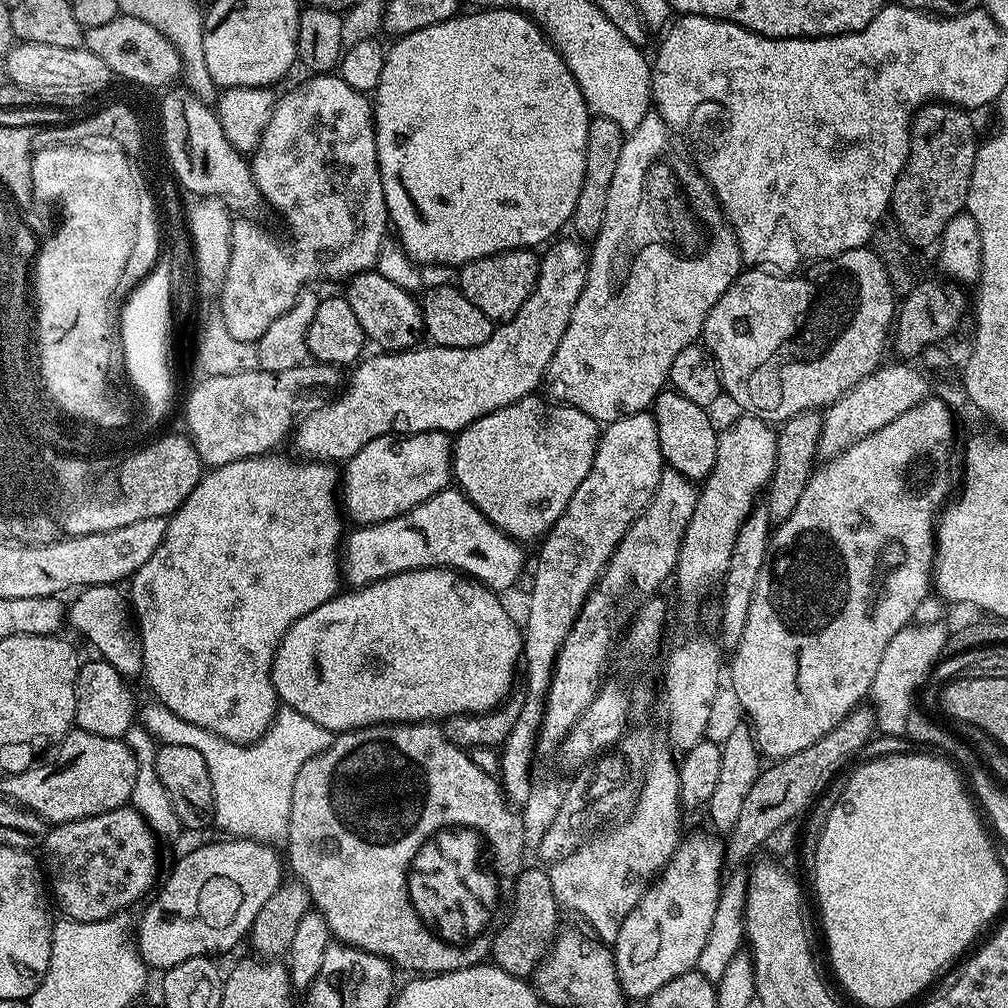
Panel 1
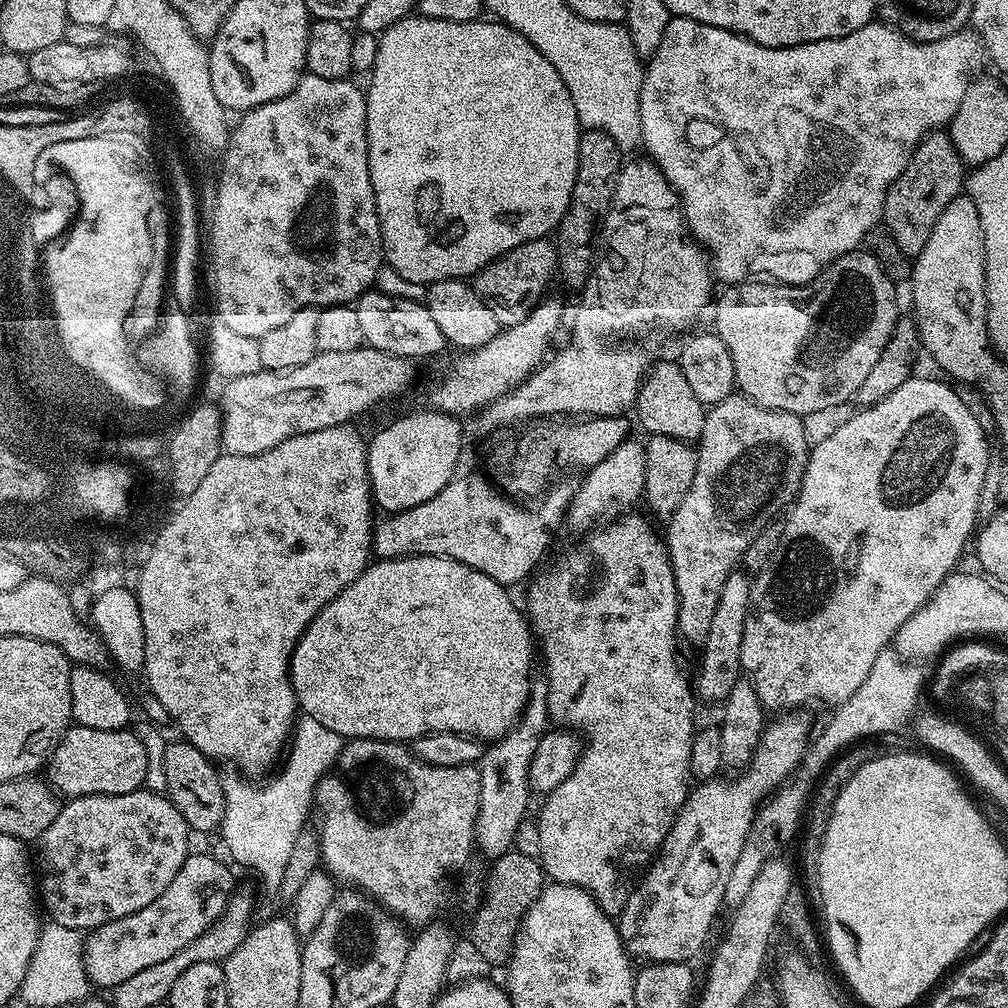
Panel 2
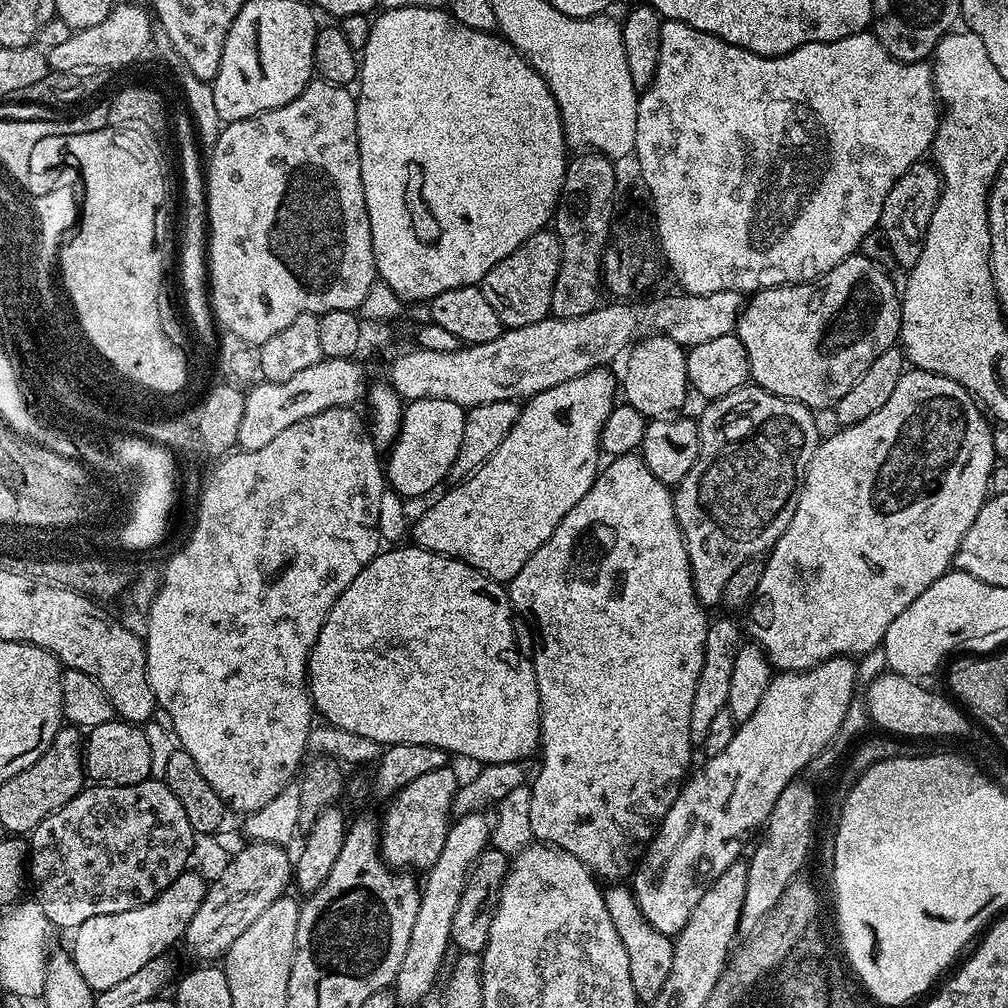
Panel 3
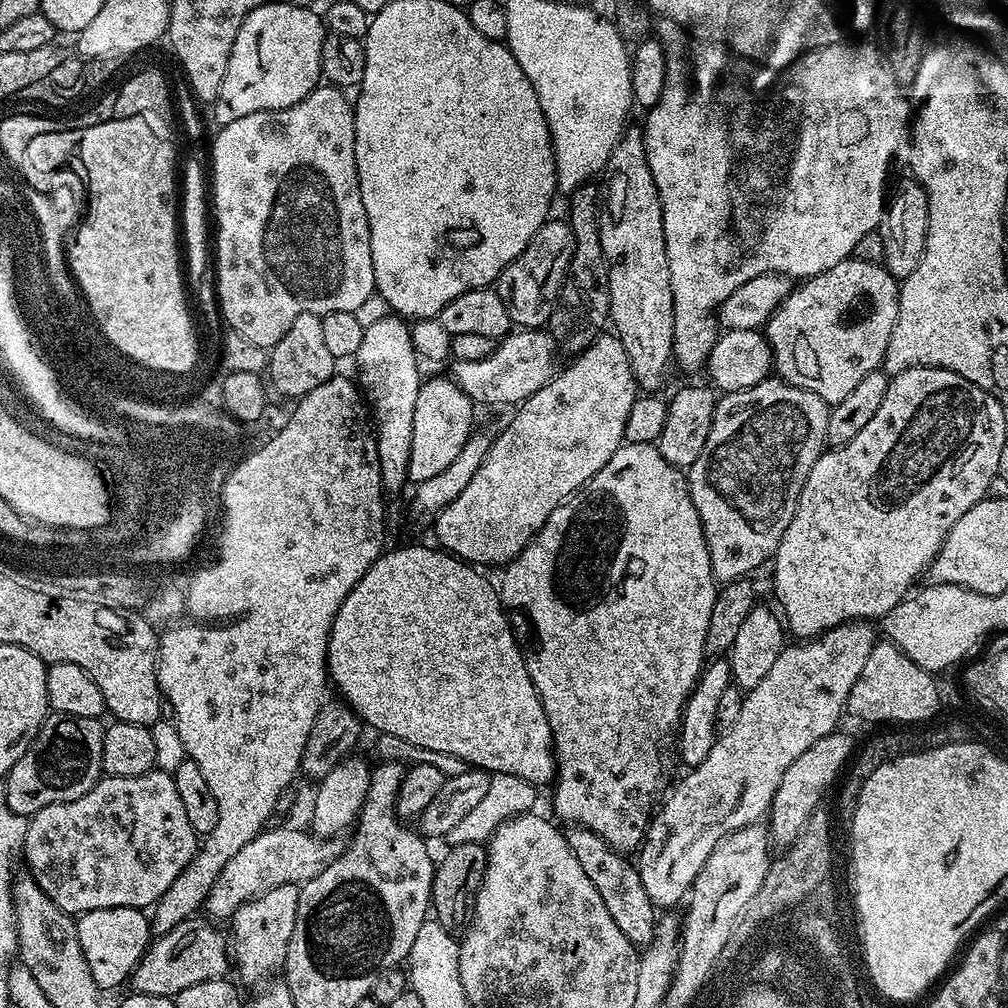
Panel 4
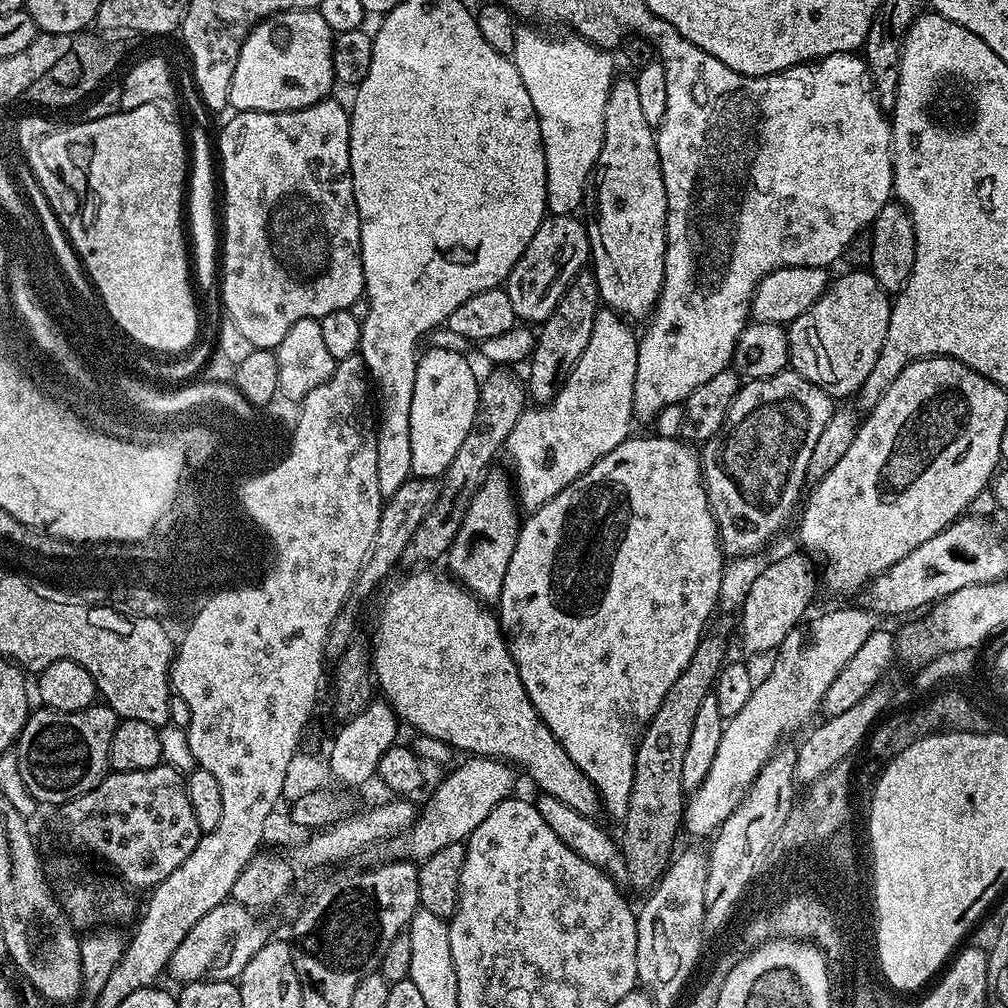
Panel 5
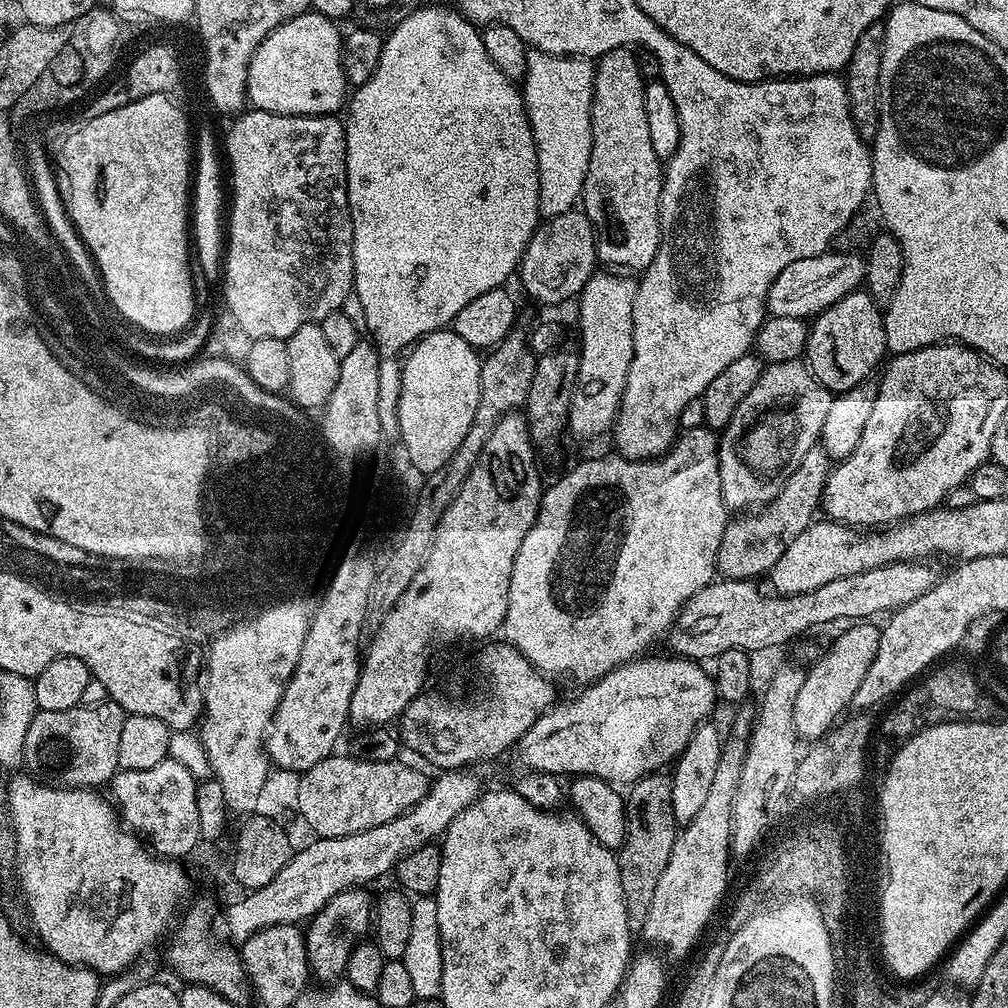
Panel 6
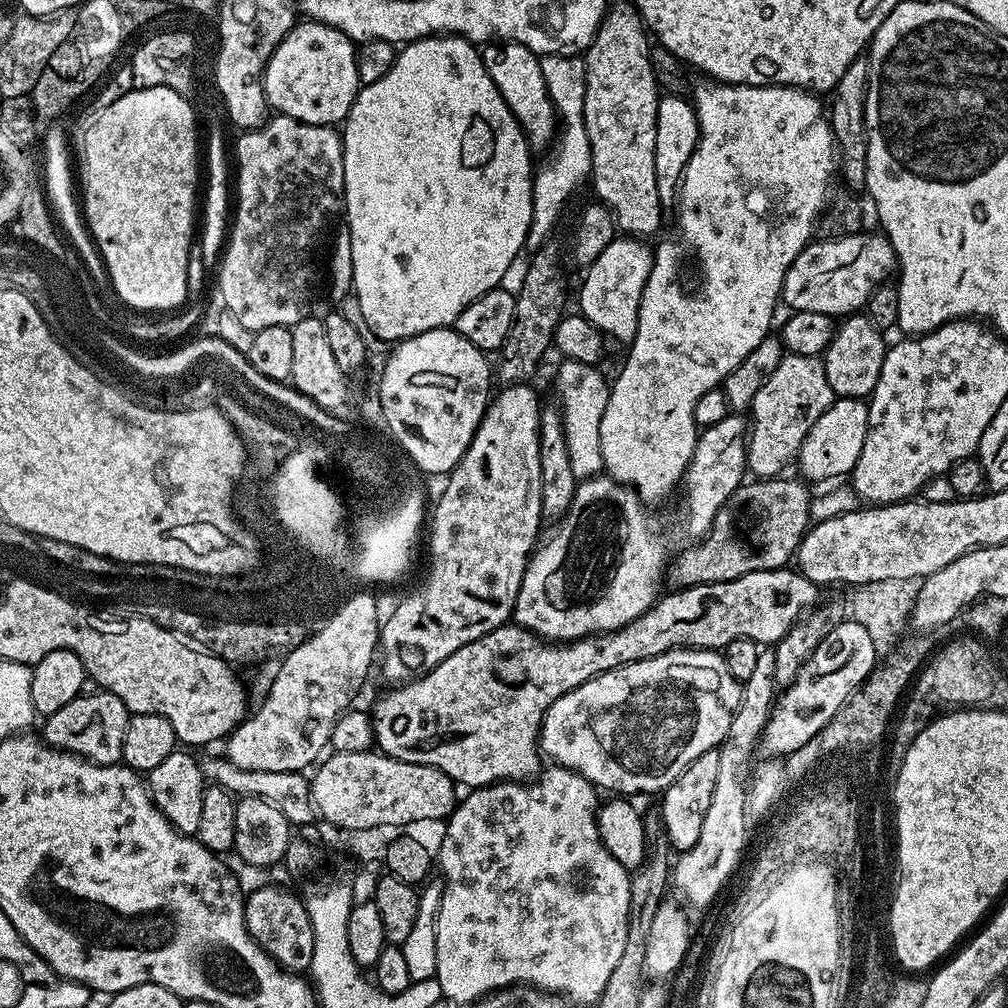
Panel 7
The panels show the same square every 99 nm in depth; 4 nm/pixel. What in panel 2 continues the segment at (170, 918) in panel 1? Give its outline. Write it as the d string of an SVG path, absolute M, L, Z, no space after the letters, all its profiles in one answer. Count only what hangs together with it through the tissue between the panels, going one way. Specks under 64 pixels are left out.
M188 855L178 874L174 874L174 882L150 906L87 933L82 959L89 985L111 990L138 974L138 970L174 958L182 946L194 942L194 938L201 936L224 913L233 892L232 872L222 861L212 856Z

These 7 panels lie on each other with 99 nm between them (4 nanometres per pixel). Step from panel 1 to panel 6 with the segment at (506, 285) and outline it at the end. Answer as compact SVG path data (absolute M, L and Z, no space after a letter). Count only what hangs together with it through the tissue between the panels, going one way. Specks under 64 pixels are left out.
M583 210L558 214L537 227L522 254L518 269L518 280L520 276L525 294L540 304L560 304L571 296L572 299L579 297L598 268L596 241L596 227Z

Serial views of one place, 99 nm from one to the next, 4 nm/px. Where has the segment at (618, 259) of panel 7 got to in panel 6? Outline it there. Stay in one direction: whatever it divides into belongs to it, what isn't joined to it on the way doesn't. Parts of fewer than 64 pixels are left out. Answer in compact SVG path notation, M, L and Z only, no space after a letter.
M593 274L578 297L580 303L580 348L576 393L570 402L569 433L592 440L611 429L626 390L626 374L634 358L634 294L637 281L628 274Z

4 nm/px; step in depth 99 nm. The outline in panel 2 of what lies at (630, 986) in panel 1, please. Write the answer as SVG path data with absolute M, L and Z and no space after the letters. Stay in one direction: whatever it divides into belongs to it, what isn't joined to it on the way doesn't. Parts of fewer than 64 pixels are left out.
M788 710L777 715L780 717L765 727L751 762L737 775L741 776L736 781L713 778L697 783L697 788L693 787L689 791L684 807L677 814L672 829L666 834L658 855L641 875L618 917L624 947L637 961L640 959L644 960L640 962L654 964L683 964L691 961L691 956L703 948L708 930L724 904L726 881L730 878L730 870L734 870L734 862L738 862L738 854L746 842L746 834L750 834L752 819L756 817L760 805L799 769L800 761L808 750L814 727L812 728L812 720L806 713L804 710Z

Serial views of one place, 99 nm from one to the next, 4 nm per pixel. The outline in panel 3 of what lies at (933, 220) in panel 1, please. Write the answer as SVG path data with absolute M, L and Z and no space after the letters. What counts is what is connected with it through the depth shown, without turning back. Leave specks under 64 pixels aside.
M921 162L910 166L910 170L906 170L898 182L894 182L890 194L886 194L878 228L886 234L886 242L890 242L896 264L904 267L904 270L911 270L922 254L930 218L940 201L941 187L940 171L935 163Z

